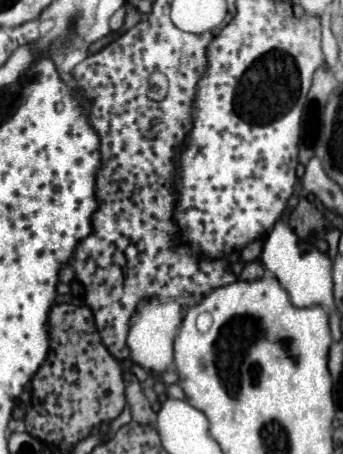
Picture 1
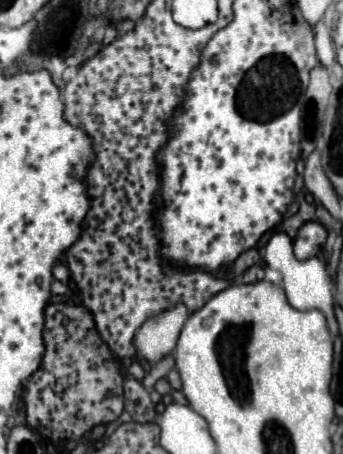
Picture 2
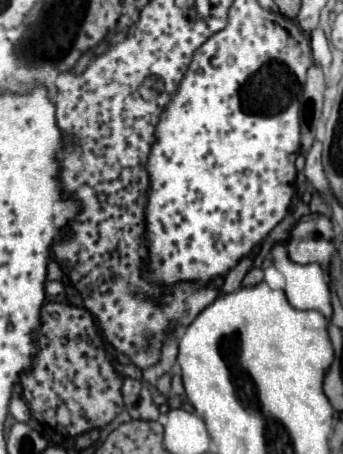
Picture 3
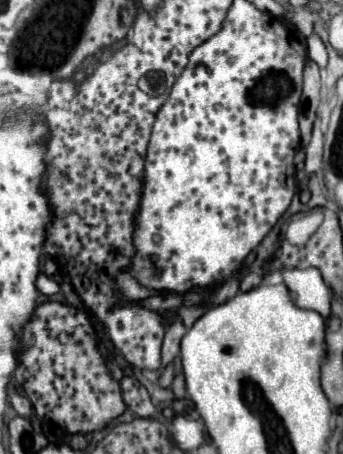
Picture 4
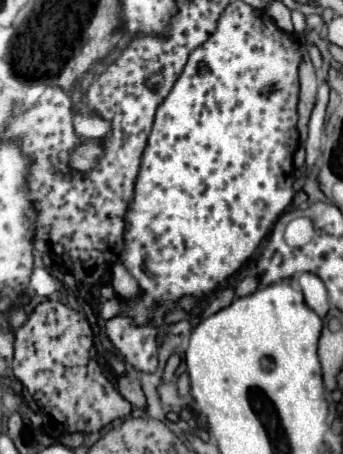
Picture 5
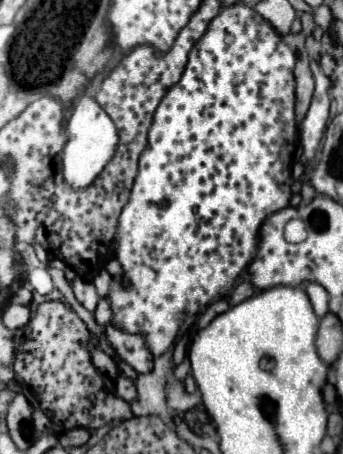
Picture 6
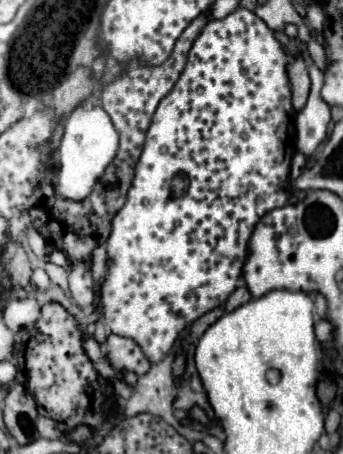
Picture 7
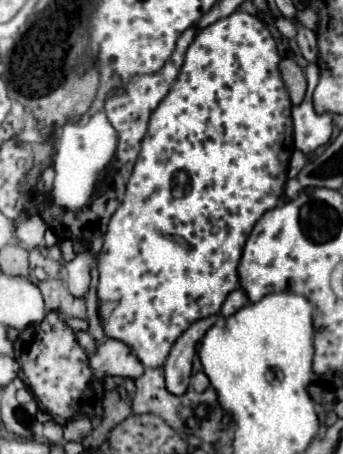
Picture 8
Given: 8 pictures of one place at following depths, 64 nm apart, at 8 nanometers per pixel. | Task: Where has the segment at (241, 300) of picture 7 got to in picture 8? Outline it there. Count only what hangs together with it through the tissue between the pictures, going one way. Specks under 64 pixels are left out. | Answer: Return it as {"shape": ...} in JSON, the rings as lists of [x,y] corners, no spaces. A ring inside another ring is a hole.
{"shape":[[[234,290],[234,292],[232,292],[232,294],[230,294],[226,300],[224,300],[220,314],[222,314],[224,318],[228,318],[228,316],[232,316],[232,314],[236,312],[236,308],[242,308],[244,304],[248,304],[246,294],[244,294],[242,290]]]}

